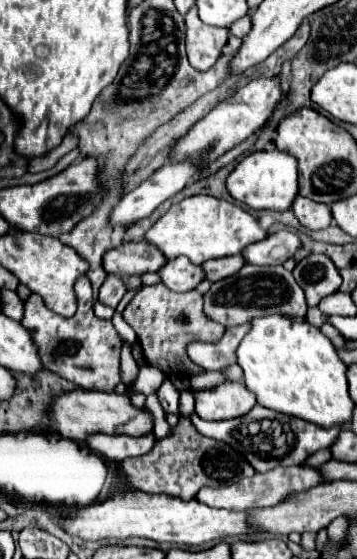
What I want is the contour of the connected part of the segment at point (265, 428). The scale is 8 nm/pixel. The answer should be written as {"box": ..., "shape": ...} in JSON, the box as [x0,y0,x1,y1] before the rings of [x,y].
{"box":[191,406,341,472],"shape":[[[255,406],[249,414],[233,420],[223,420],[223,422],[205,422],[197,414],[191,416],[191,422],[203,436],[219,438],[221,442],[227,442],[233,446],[237,452],[241,452],[257,472],[267,472],[277,466],[293,466],[293,464],[303,464],[307,456],[311,456],[317,450],[329,448],[335,438],[341,432],[341,426],[331,426],[323,428],[317,424],[307,424],[301,418],[287,416],[263,406]]]}

